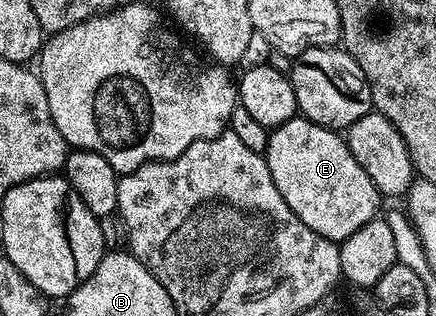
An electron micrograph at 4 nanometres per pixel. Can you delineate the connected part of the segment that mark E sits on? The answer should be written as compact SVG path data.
M295 117L270 131L264 154L272 181L276 181L280 197L288 201L288 209L308 229L320 233L320 237L335 241L347 239L379 214L376 185L364 173L360 161L352 157L350 146L337 130L321 127L305 117Z

